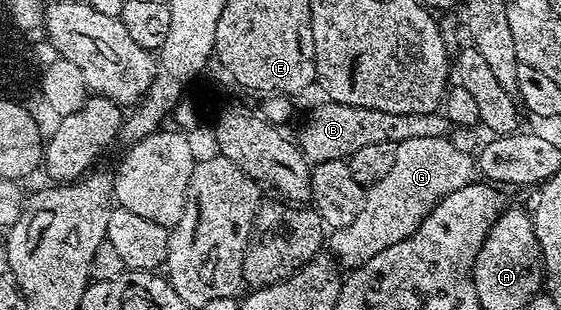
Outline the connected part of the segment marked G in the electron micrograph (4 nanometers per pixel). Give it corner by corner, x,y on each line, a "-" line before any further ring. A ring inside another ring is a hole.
415,137
397,143
397,163
385,179
367,189
357,219
329,235
329,249
345,267
361,266
390,245
408,238
441,199
477,179
475,157
451,142
442,137

